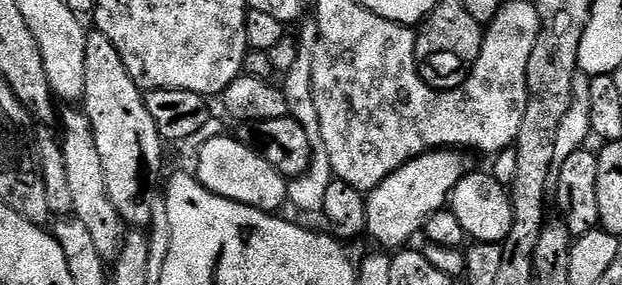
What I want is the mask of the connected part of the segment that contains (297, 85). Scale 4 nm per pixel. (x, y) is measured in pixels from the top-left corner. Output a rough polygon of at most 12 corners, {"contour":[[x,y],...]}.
{"contour":[[316,19],[300,21],[283,74],[289,115],[307,130],[313,161],[288,181],[287,200],[317,214],[335,177],[311,90]]}

